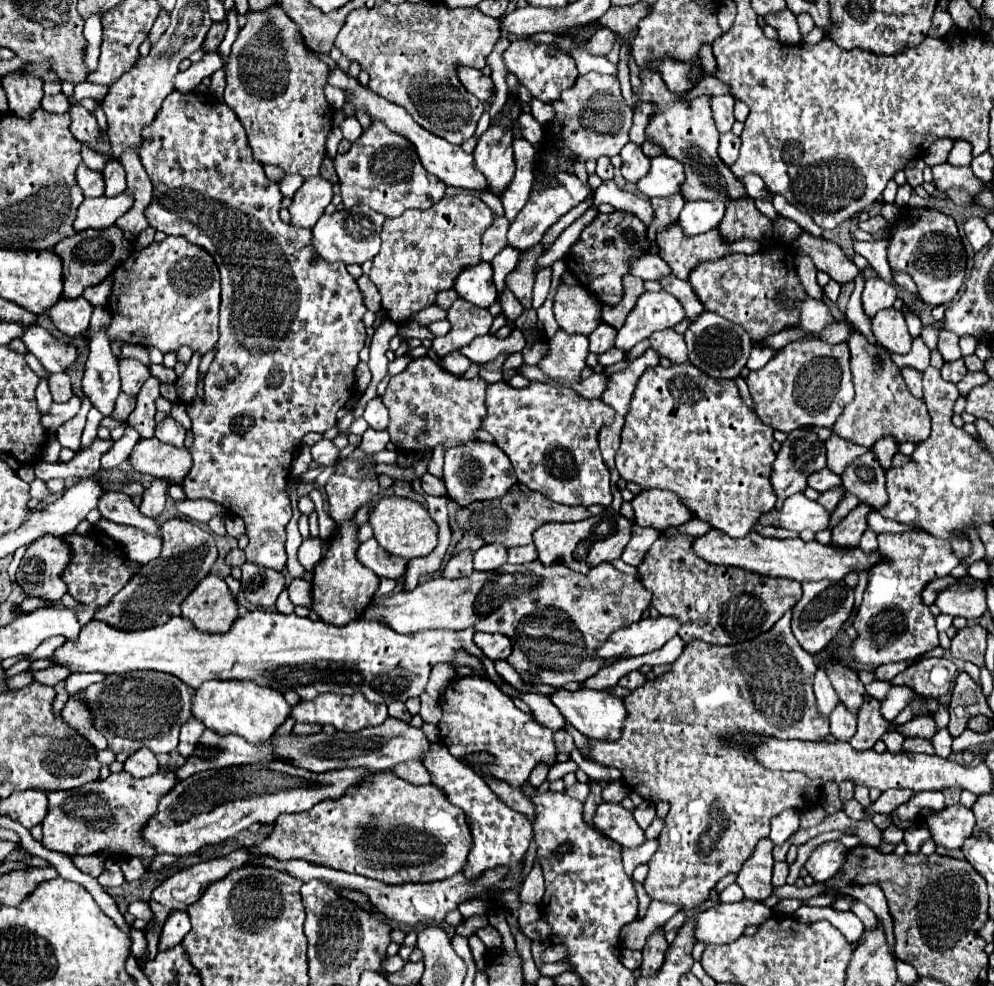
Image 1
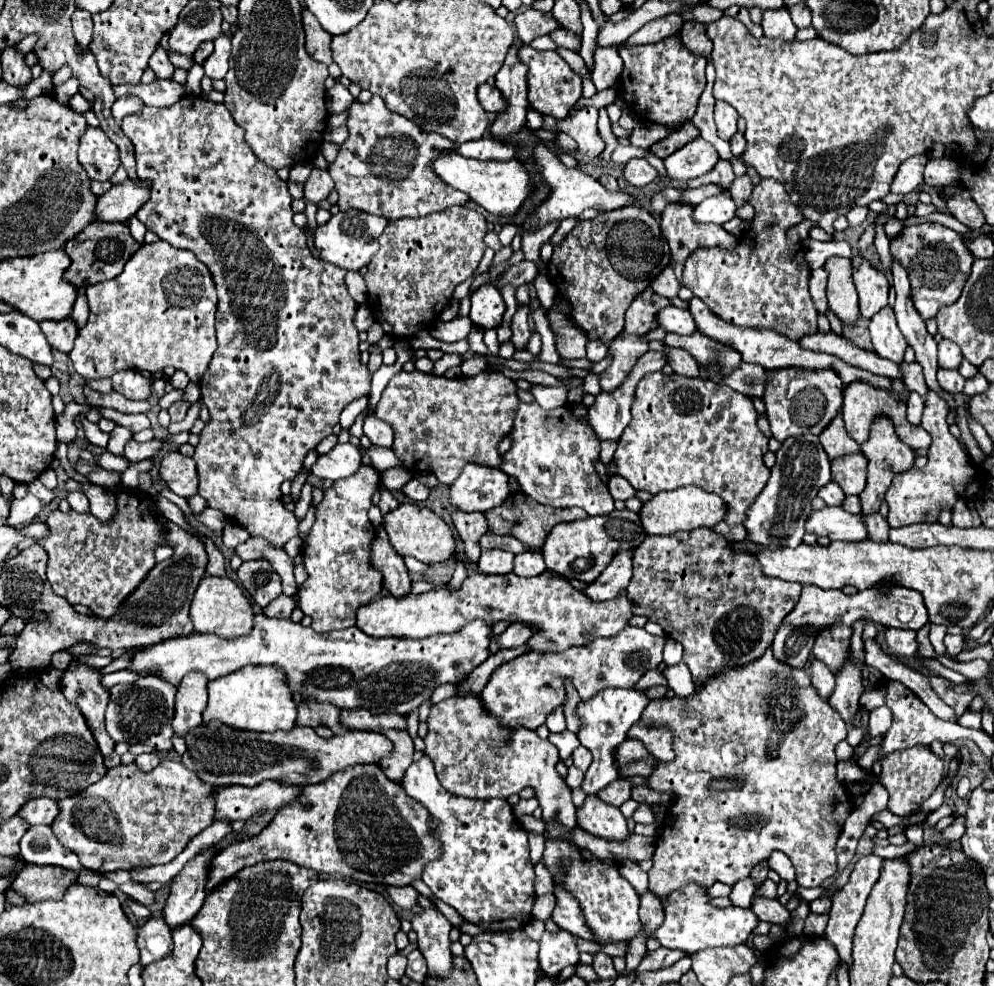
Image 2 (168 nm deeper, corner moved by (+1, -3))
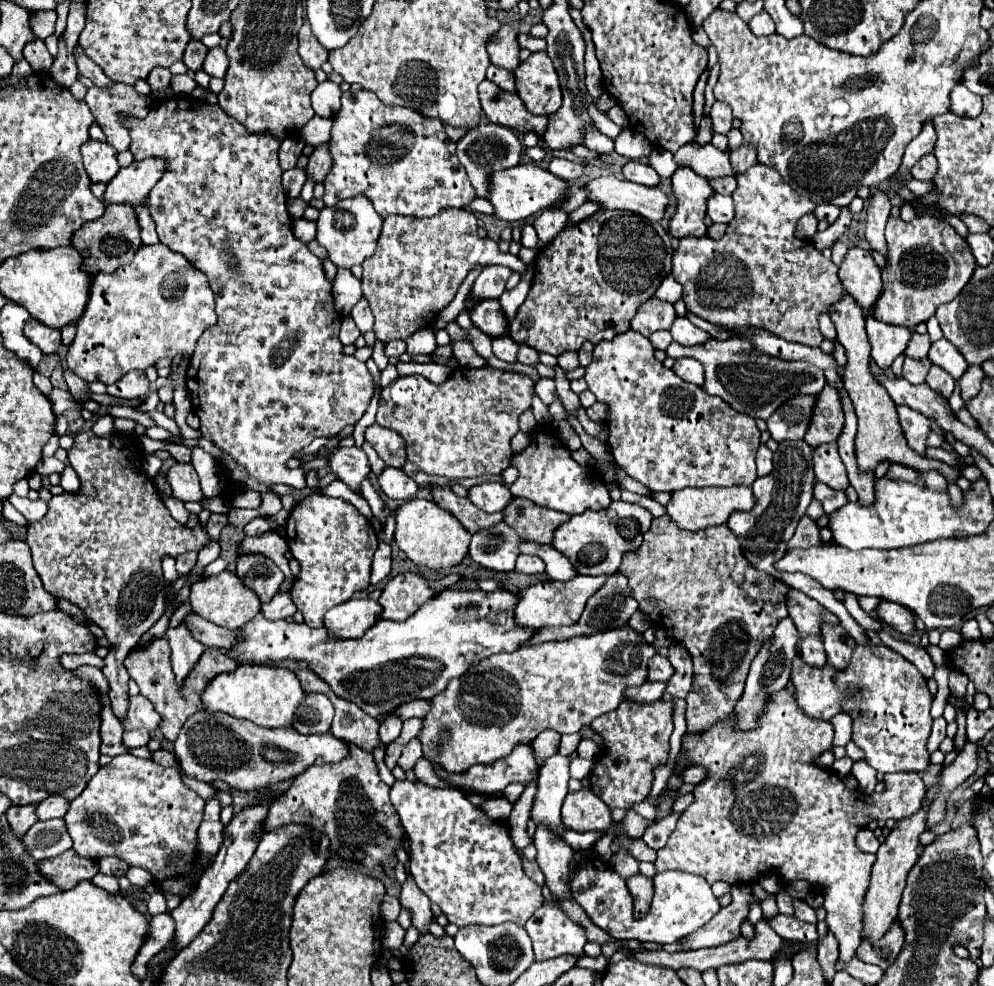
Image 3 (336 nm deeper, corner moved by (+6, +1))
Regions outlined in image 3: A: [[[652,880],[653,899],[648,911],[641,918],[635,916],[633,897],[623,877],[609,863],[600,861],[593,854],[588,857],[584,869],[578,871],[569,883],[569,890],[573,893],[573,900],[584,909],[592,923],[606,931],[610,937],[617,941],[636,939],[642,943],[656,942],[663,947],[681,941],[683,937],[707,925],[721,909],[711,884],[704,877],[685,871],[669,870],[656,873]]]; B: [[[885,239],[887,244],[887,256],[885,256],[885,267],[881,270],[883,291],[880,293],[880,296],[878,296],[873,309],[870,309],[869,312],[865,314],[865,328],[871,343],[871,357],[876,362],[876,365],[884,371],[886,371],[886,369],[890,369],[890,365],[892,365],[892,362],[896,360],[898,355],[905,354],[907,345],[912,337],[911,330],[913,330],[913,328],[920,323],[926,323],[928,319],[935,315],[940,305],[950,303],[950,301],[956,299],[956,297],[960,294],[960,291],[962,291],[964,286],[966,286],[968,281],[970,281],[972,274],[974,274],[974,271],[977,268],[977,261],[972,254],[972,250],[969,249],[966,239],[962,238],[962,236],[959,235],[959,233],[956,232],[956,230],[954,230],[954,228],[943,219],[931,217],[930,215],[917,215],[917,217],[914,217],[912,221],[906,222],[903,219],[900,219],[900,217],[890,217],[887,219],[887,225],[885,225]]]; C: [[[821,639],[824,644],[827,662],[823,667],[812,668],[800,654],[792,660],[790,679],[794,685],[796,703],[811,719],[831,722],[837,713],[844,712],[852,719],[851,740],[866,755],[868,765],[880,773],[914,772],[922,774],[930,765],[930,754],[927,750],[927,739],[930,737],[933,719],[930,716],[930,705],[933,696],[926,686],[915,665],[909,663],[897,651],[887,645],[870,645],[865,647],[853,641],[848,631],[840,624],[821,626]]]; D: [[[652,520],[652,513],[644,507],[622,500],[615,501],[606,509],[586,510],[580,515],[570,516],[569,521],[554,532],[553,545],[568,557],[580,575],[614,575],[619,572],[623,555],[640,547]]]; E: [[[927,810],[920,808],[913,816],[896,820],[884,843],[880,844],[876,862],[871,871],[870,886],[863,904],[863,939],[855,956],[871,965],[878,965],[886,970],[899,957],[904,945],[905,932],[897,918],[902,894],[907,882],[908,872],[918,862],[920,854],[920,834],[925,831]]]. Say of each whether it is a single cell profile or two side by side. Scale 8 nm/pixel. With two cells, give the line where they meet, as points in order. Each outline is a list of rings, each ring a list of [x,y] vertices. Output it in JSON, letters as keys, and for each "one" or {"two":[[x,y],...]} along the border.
{"A":"one","B":{"two":[[868,313],[878,320],[911,329]]},"C":{"two":[[857,644],[852,649],[850,659],[845,667],[836,668],[826,662]]},"D":"one","E":{"two":[[897,918],[876,943],[863,938]]}}

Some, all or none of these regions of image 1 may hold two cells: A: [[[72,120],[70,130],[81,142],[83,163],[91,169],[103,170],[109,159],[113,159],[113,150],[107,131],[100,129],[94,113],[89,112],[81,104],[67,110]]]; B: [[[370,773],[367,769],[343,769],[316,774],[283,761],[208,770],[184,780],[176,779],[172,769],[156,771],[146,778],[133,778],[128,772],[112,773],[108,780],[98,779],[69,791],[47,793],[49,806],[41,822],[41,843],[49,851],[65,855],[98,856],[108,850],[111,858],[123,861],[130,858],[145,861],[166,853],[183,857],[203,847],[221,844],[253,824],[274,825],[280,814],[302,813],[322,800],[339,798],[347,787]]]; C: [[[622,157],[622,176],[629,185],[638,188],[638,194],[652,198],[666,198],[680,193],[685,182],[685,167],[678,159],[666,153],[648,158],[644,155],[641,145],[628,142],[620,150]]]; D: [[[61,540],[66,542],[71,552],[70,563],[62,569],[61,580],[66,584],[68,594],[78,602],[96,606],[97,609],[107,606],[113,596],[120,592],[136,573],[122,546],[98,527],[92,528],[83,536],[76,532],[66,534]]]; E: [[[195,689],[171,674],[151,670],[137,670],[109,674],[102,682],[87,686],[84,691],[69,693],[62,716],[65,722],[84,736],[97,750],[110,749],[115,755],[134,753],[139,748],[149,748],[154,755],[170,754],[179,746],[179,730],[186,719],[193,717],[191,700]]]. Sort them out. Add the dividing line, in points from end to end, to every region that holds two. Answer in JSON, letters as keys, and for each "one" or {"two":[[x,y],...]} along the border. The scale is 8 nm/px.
{"A":{"two":[[81,145],[84,144],[109,158]]},"B":{"two":[[179,780],[159,800],[157,812],[142,830],[142,836],[154,848],[157,854]]},"C":{"two":[[651,159],[649,170],[635,185]]},"D":"one","E":{"two":[[83,691],[85,704],[93,716],[93,725],[105,738],[107,748]]}}

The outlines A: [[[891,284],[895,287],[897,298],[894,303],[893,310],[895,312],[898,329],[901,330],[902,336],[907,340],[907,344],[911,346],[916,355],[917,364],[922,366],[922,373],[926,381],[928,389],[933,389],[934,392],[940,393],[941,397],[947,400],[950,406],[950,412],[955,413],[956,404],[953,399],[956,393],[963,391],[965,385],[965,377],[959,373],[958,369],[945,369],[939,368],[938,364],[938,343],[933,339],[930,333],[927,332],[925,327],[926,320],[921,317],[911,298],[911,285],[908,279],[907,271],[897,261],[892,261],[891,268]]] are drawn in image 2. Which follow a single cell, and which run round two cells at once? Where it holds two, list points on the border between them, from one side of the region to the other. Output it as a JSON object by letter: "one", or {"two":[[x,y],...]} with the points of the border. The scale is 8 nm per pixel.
{"A":{"two":[[939,368],[935,373],[938,384],[946,392],[953,395]]}}

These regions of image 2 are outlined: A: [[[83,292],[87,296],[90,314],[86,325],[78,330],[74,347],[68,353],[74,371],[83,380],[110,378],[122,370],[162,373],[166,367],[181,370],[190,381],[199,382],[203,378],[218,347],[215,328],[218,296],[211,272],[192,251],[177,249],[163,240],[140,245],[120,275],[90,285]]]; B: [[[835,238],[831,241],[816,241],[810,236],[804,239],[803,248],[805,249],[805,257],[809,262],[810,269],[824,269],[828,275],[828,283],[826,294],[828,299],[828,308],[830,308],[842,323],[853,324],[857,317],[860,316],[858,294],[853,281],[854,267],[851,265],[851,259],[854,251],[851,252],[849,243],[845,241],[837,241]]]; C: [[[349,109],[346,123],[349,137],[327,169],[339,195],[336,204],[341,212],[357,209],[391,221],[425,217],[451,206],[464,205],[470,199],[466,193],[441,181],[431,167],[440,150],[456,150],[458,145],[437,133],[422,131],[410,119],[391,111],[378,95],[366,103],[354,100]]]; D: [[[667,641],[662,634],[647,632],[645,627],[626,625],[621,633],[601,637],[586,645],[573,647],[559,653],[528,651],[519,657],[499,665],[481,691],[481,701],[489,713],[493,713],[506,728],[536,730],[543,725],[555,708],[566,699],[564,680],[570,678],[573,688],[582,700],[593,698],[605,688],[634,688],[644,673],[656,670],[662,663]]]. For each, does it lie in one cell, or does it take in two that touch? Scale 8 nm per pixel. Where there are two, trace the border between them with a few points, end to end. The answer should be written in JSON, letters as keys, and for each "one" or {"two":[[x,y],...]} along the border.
{"A":"one","B":{"two":[[850,260],[843,256],[832,255],[822,268]]},"C":"one","D":"one"}

